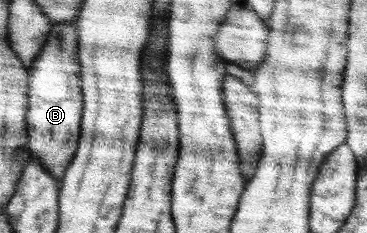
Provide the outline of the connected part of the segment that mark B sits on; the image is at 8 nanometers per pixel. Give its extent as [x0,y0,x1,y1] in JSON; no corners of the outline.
[28,21,85,181]

